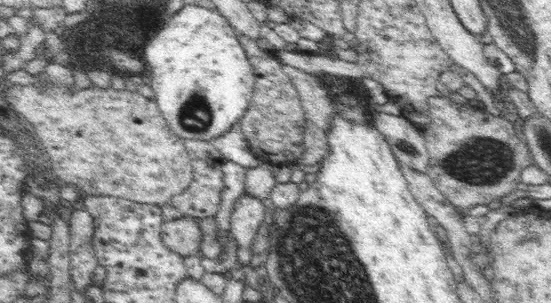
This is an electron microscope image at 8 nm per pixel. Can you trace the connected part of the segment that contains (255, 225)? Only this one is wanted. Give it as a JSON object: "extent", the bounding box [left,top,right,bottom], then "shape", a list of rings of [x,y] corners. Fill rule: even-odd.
{"extent":[231,194,266,267],"shape":[[[243,194],[238,197],[238,201],[234,203],[234,211],[232,211],[231,235],[238,243],[238,267],[250,265],[252,259],[252,243],[258,233],[260,226],[264,224],[266,216],[266,207],[258,197]]]}

